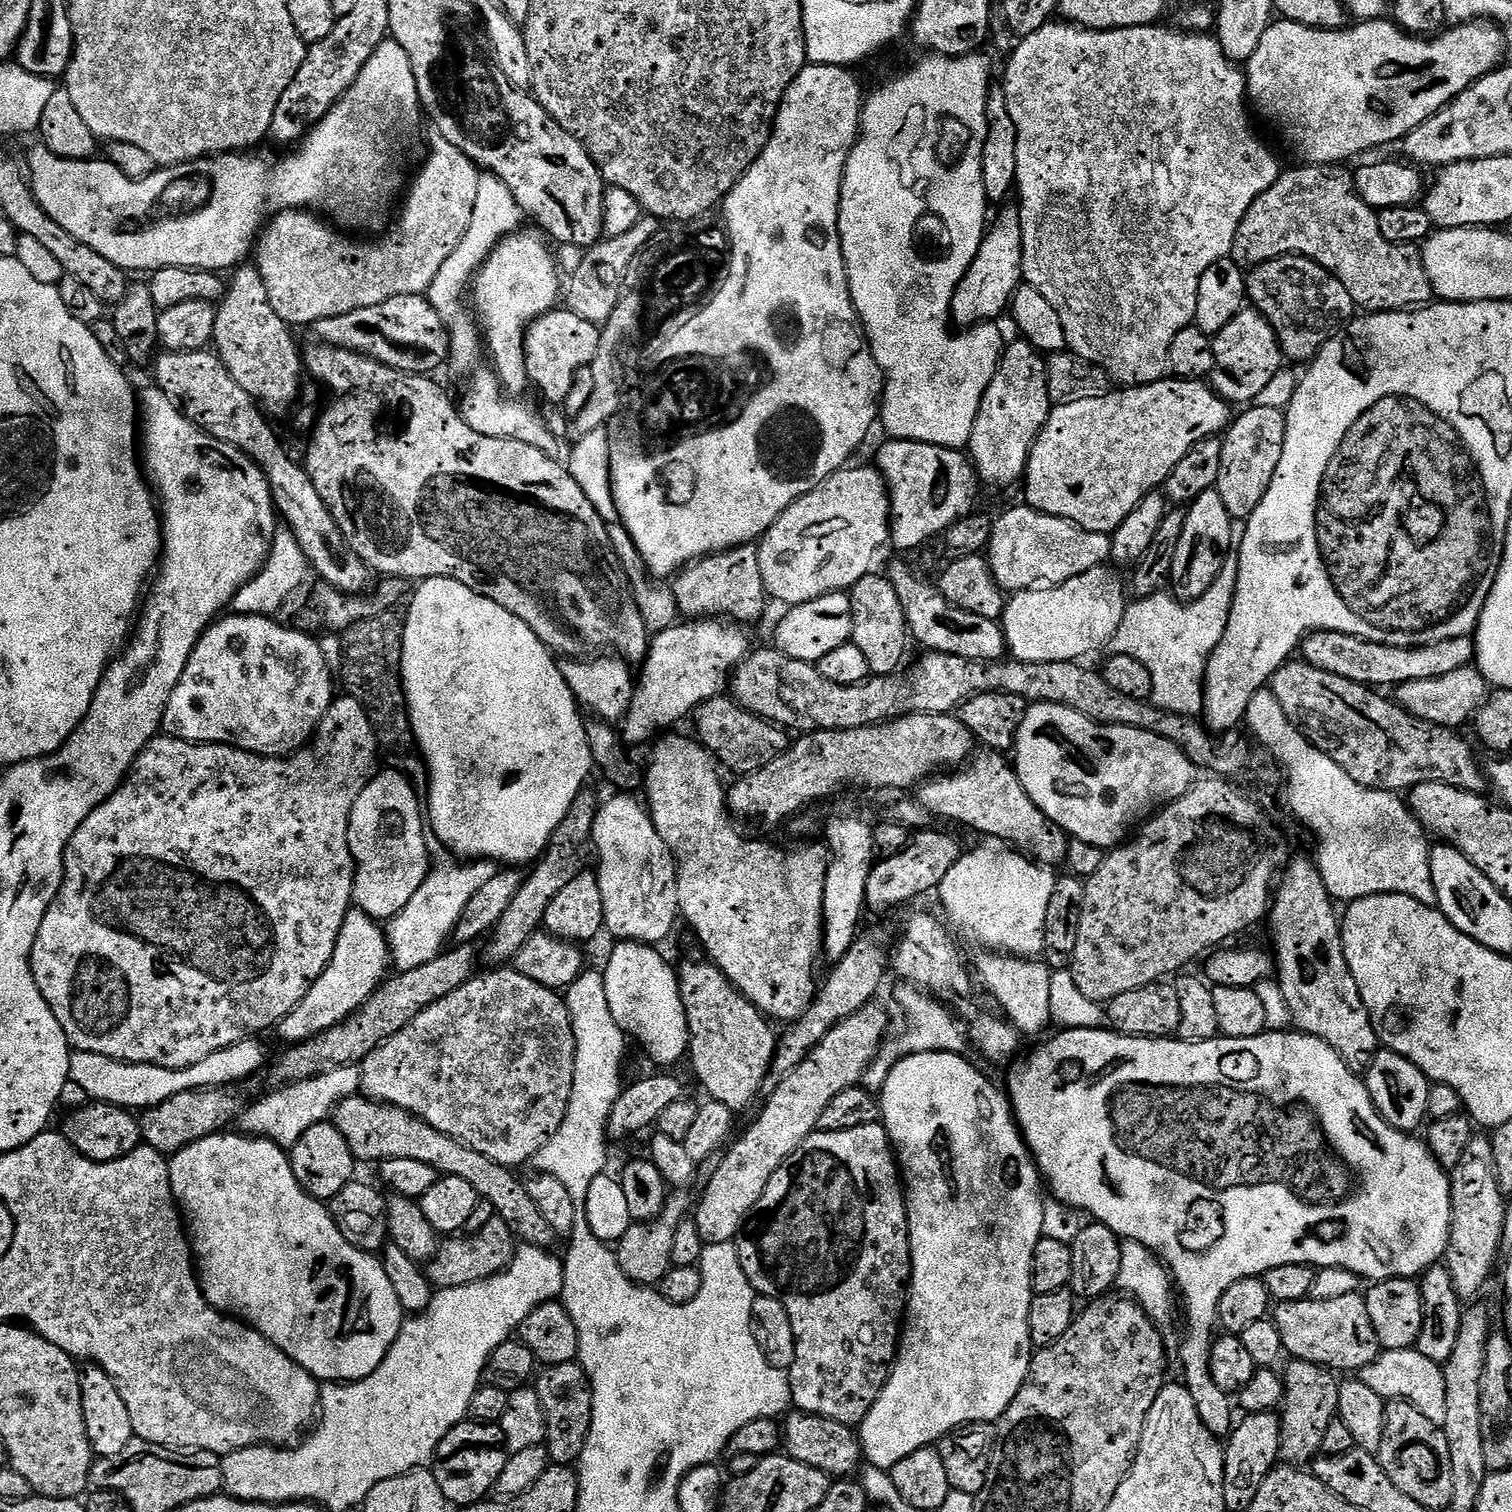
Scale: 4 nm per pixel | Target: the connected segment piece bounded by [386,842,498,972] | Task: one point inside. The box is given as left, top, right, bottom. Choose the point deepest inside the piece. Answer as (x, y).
(417, 934)

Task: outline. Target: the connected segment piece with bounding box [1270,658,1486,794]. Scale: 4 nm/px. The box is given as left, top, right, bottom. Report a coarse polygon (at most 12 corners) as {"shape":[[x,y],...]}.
{"shape":[[1292,658],[1270,691],[1362,786],[1485,791],[1453,729]]}

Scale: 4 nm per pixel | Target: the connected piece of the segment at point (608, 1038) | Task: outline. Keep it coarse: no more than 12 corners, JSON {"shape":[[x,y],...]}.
{"shape":[[604,977],[566,990],[576,1043],[566,1118],[530,1164],[584,1212],[622,1091]]}

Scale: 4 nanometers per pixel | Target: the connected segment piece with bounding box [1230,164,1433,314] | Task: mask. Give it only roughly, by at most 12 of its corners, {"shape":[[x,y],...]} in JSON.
{"shape":[[1304,164],[1246,210],[1230,259],[1318,262],[1365,313],[1433,299],[1347,167]]}

